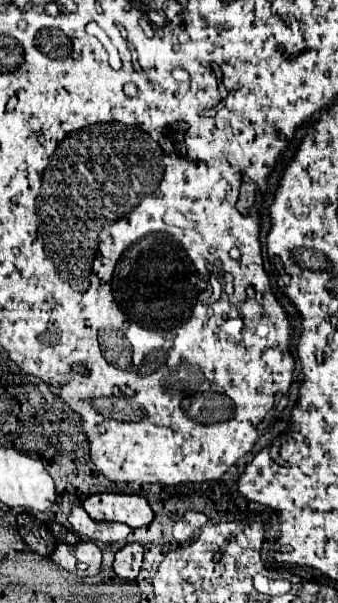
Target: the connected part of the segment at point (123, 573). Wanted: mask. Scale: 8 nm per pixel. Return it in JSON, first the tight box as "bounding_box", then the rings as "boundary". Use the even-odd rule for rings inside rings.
{"bounding_box":[114,543,144,579],"boundary":[[[130,543],[124,545],[118,553],[116,553],[116,561],[114,561],[114,571],[120,579],[136,579],[142,567],[142,553],[144,549],[138,543]]]}

